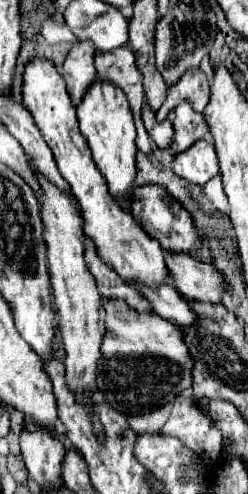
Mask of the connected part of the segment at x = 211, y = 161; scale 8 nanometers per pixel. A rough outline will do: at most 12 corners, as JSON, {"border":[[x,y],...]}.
{"border":[[196,141],[172,159],[180,179],[204,185],[218,173],[214,145]]}

